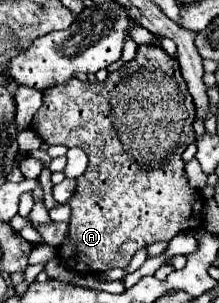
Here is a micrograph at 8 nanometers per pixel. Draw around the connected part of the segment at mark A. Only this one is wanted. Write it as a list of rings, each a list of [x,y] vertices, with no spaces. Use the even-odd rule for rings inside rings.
[[[139,45],[135,59],[109,73],[105,83],[83,83],[77,77],[71,77],[67,83],[43,91],[43,105],[31,121],[33,131],[49,145],[79,147],[89,157],[87,171],[77,179],[77,189],[67,201],[71,207],[69,235],[57,249],[65,267],[79,275],[127,267],[131,257],[145,245],[155,241],[169,243],[177,233],[193,231],[203,225],[203,195],[197,195],[197,189],[189,185],[185,163],[181,159],[185,147],[195,143],[193,121],[195,103],[185,89],[179,63],[171,59],[159,45]],[[121,133],[181,133],[181,137],[177,137],[177,145],[173,145],[173,157],[169,157],[169,161],[161,161],[161,165],[153,165],[153,169],[141,169],[141,165],[133,165],[133,157],[125,157]]]

